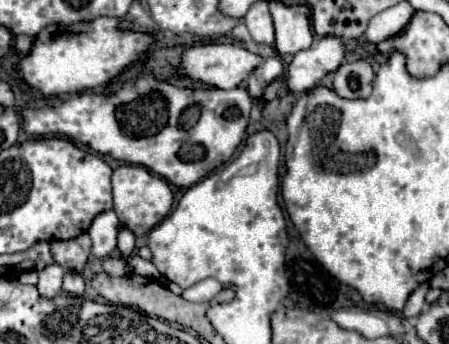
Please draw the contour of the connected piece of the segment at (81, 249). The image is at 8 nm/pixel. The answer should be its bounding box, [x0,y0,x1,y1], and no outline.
[51,232,91,272]

